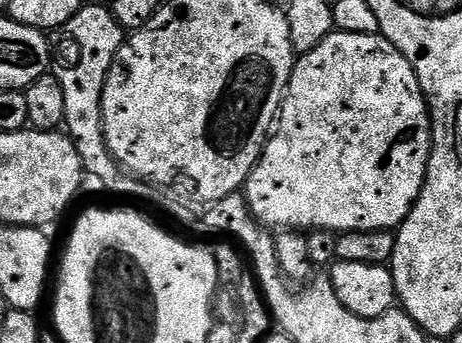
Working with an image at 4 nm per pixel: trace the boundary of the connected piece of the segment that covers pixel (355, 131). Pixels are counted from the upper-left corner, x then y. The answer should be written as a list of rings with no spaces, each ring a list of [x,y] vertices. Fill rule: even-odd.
[[[333,32],[313,52],[302,55],[296,61],[283,104],[279,107],[279,117],[273,133],[259,163],[251,169],[245,183],[247,207],[260,226],[271,232],[330,232],[339,234],[371,234],[374,230],[398,231],[403,221],[419,199],[423,181],[427,179],[427,165],[431,159],[431,115],[427,109],[427,99],[419,86],[417,76],[405,60],[403,53],[382,34],[345,34]]]

